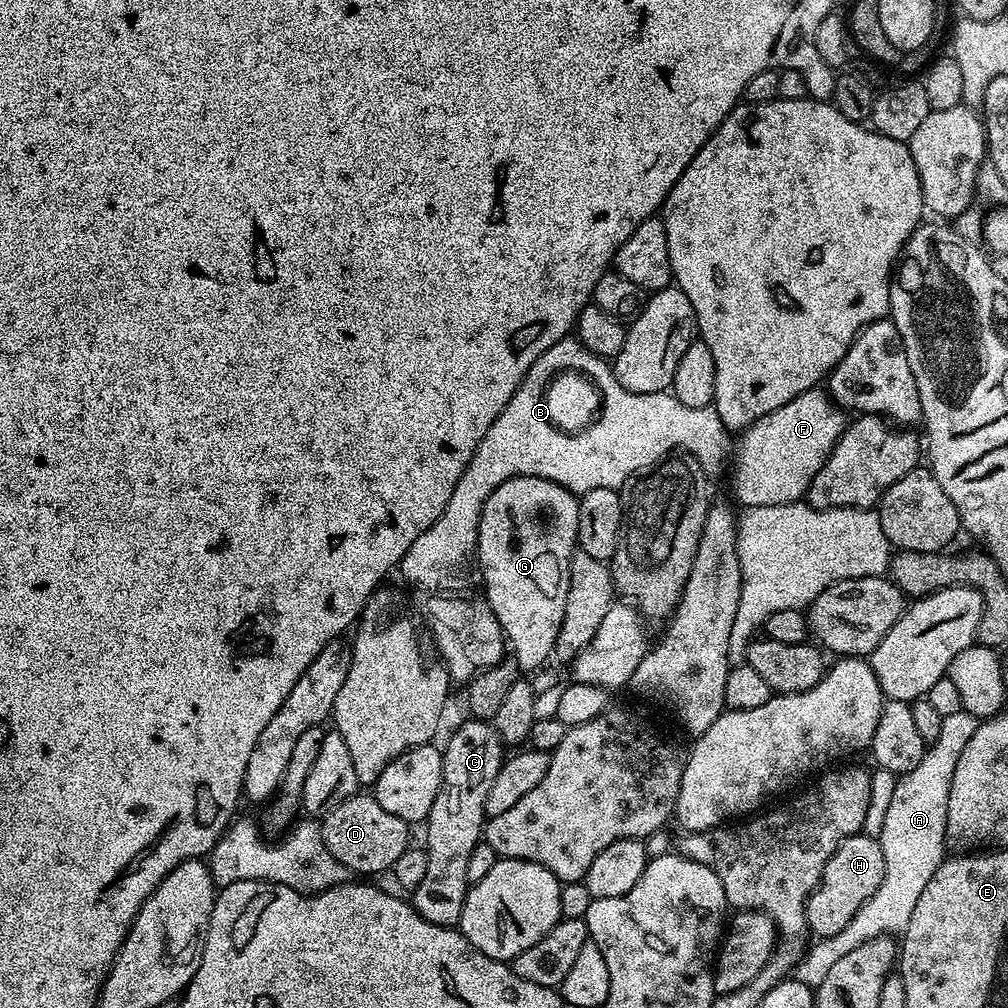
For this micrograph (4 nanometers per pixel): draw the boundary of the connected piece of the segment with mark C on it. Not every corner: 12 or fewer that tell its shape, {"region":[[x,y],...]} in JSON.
{"region":[[489,721],[443,745],[412,909],[456,928],[486,794],[506,759]]}

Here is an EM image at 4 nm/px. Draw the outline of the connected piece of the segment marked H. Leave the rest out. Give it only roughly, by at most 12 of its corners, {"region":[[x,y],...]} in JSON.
{"region":[[846,838],[804,913],[823,938],[850,926],[882,886],[879,839]]}

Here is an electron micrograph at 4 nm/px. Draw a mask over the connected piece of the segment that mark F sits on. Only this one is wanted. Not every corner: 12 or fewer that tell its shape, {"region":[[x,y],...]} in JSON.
{"region":[[819,387],[739,433],[735,503],[794,504],[845,413]]}

